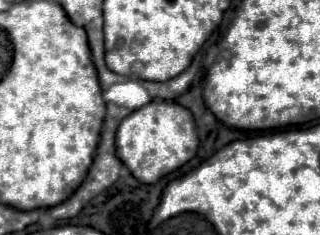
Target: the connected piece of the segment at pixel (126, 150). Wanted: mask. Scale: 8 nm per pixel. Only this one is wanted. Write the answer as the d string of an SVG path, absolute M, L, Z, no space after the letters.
M151 101L121 120L115 146L117 156L139 182L155 184L159 178L181 168L197 154L199 138L193 114L187 108L172 101Z

